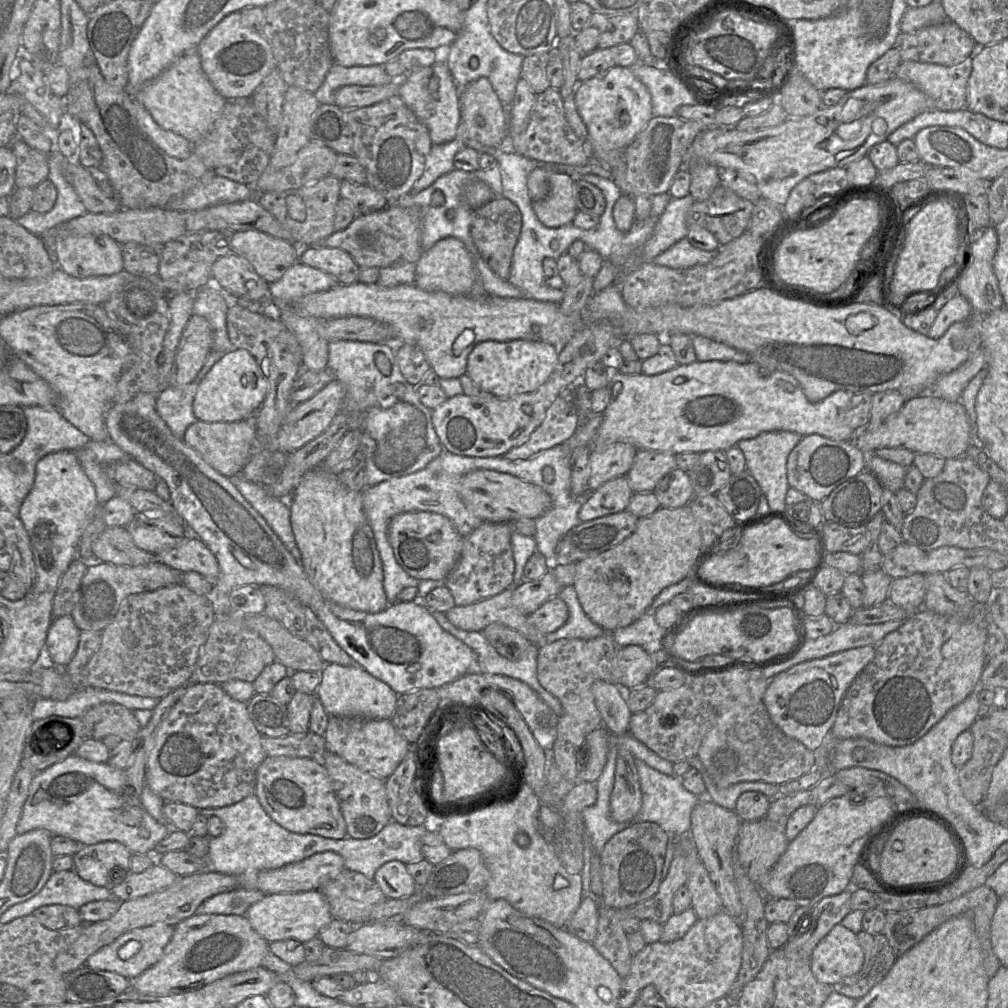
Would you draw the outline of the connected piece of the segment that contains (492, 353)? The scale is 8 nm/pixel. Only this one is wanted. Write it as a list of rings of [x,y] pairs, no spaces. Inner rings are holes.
[[[516,339],[505,342],[487,340],[478,343],[468,355],[468,376],[481,388],[498,398],[535,391],[553,372],[559,356],[559,348],[543,342]]]

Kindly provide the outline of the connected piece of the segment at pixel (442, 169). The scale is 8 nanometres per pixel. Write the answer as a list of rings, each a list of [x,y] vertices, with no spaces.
[[[462,136],[444,144],[433,144],[427,156],[423,174],[408,194],[417,194],[431,186],[439,177],[454,169],[454,157],[465,146]]]

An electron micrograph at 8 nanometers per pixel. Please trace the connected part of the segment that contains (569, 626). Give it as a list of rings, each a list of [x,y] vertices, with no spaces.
[[[573,585],[563,587],[559,597],[567,604],[569,617],[562,627],[545,636],[546,643],[571,638],[589,640],[605,633],[600,626],[592,622],[585,614]]]

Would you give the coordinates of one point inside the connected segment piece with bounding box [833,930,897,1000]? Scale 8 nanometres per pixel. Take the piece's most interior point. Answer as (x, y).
(879, 957)

